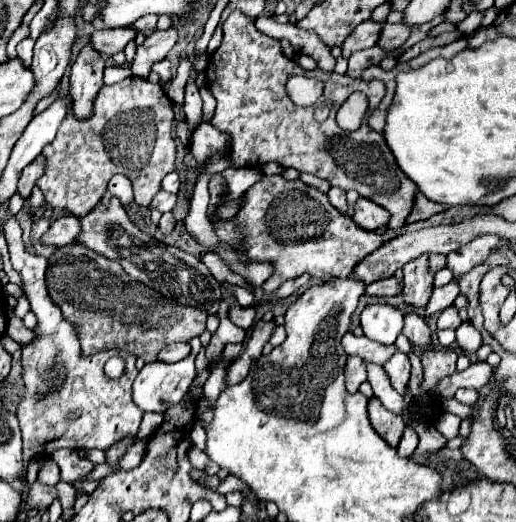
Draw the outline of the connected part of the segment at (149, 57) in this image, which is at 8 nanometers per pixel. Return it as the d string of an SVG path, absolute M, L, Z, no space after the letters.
M176 28L154 30L152 34L148 34L144 44L140 44L136 48L136 56L130 64L132 74L138 76L138 78L148 78L148 74L152 70L152 64L164 60L166 54L170 52L170 48L176 44L176 40L178 40Z

